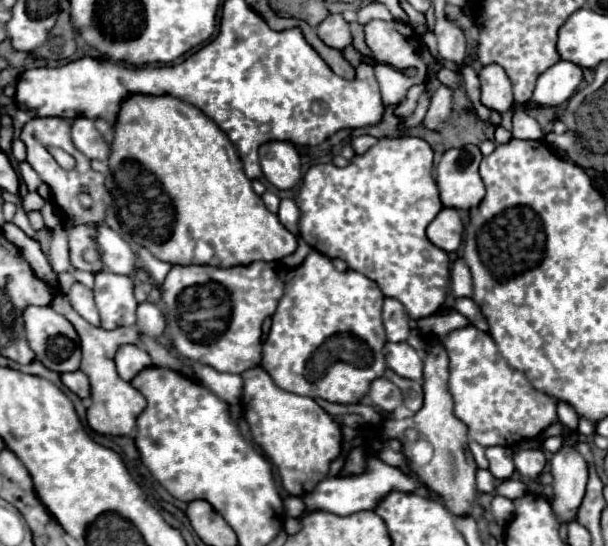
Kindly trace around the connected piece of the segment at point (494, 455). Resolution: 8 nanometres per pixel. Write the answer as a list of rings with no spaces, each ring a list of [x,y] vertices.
[[[492,446],[486,448],[486,458],[490,462],[490,472],[498,480],[508,480],[514,472],[514,462],[512,462],[512,450],[508,446]]]

